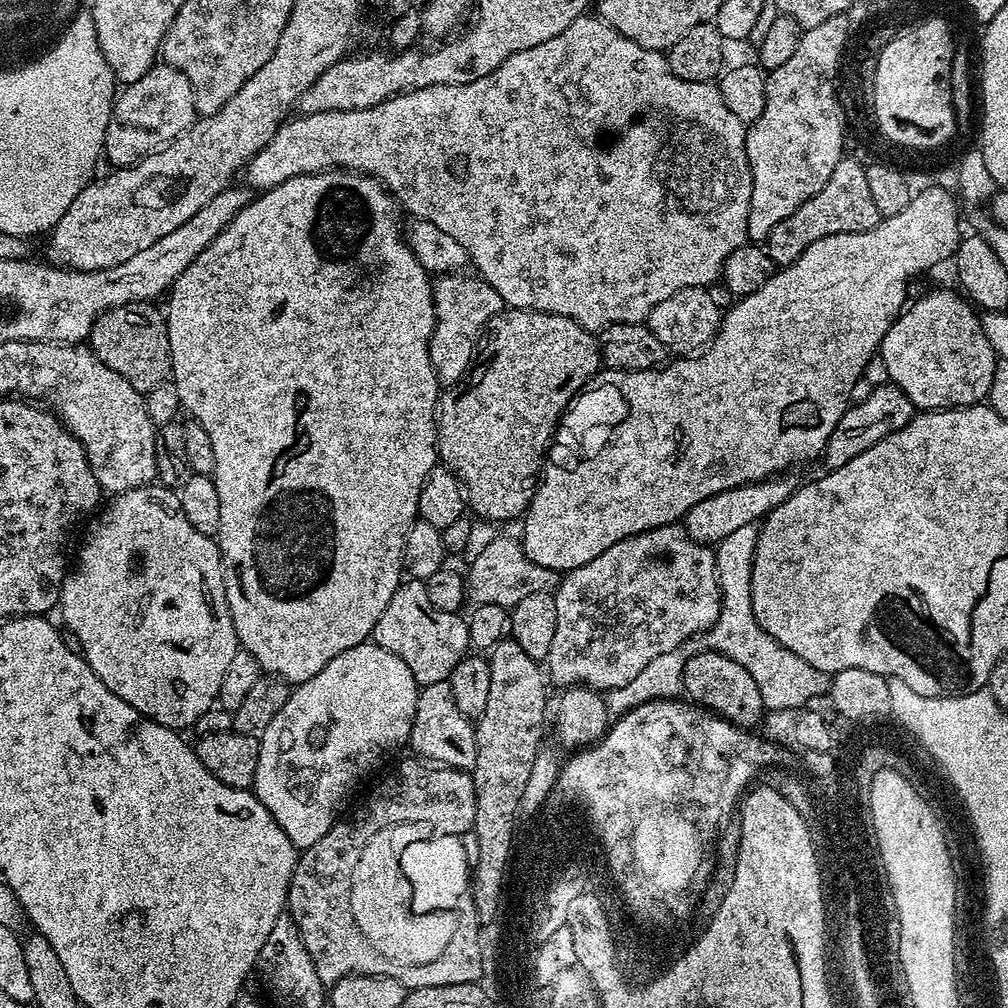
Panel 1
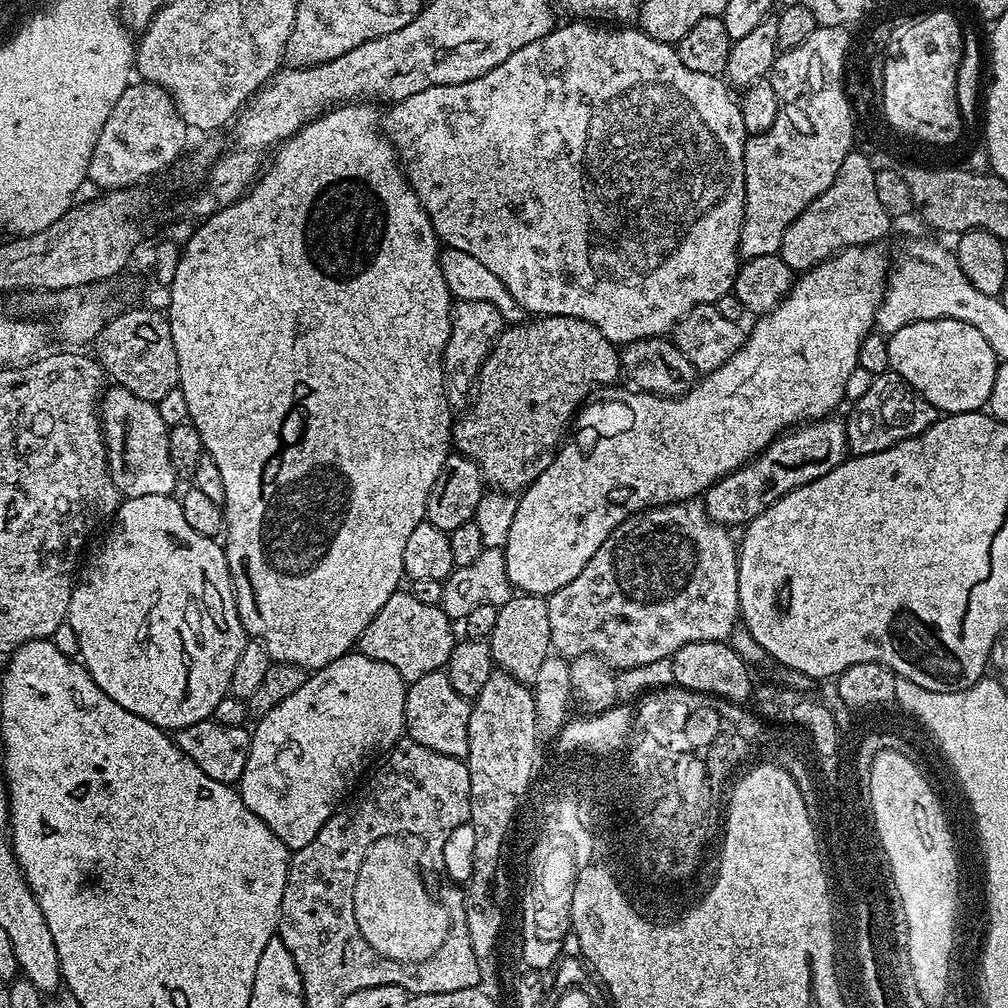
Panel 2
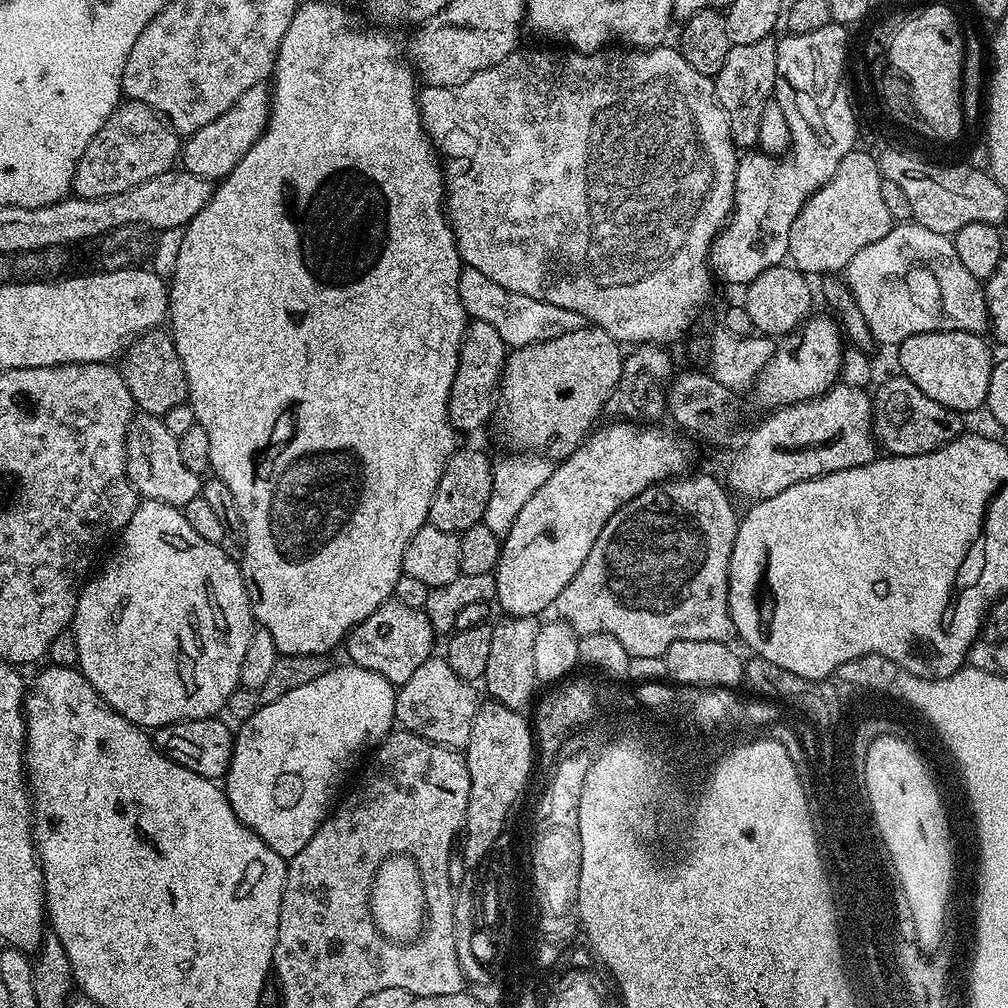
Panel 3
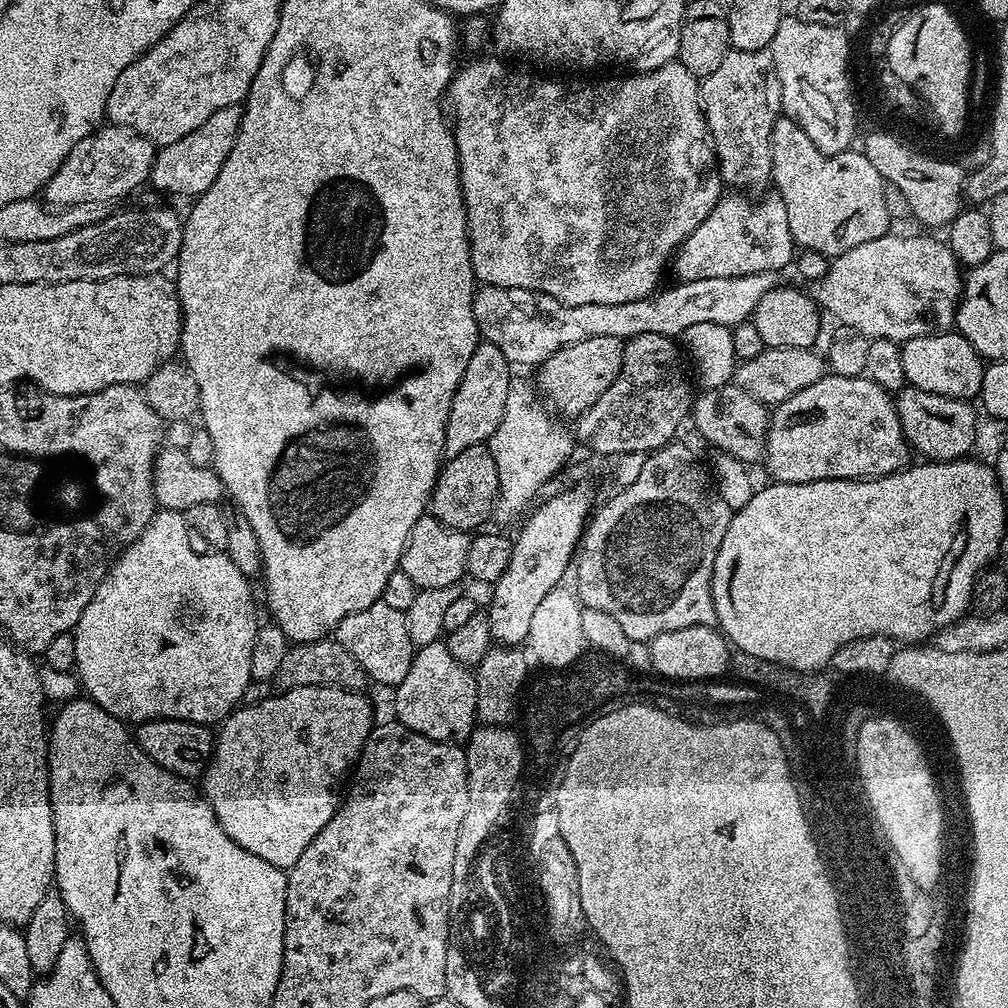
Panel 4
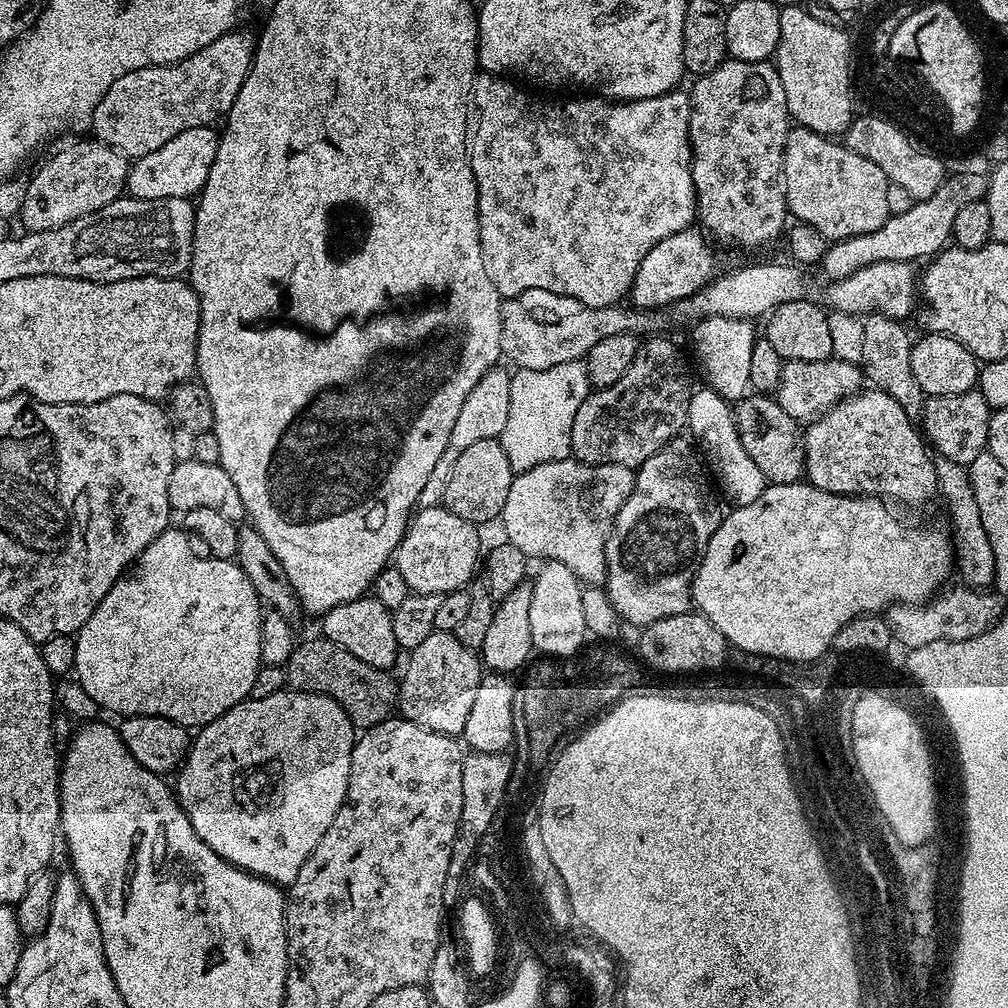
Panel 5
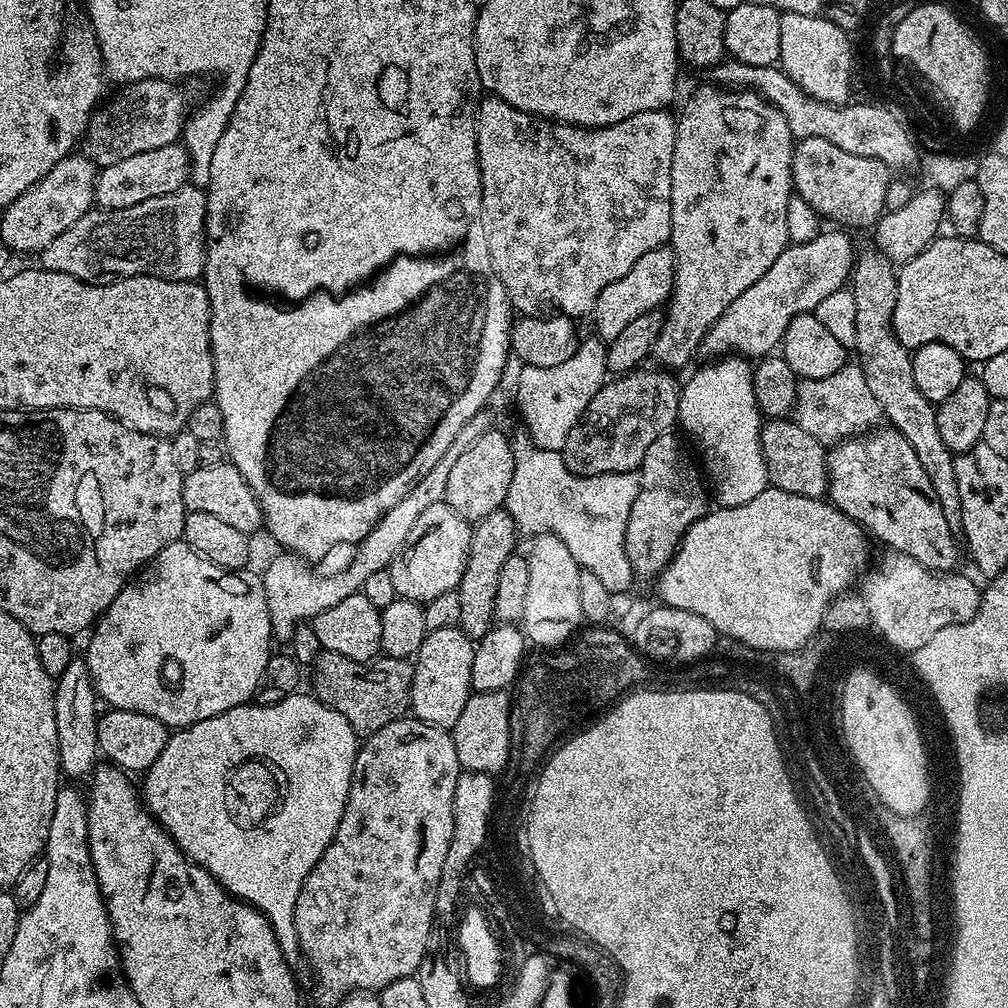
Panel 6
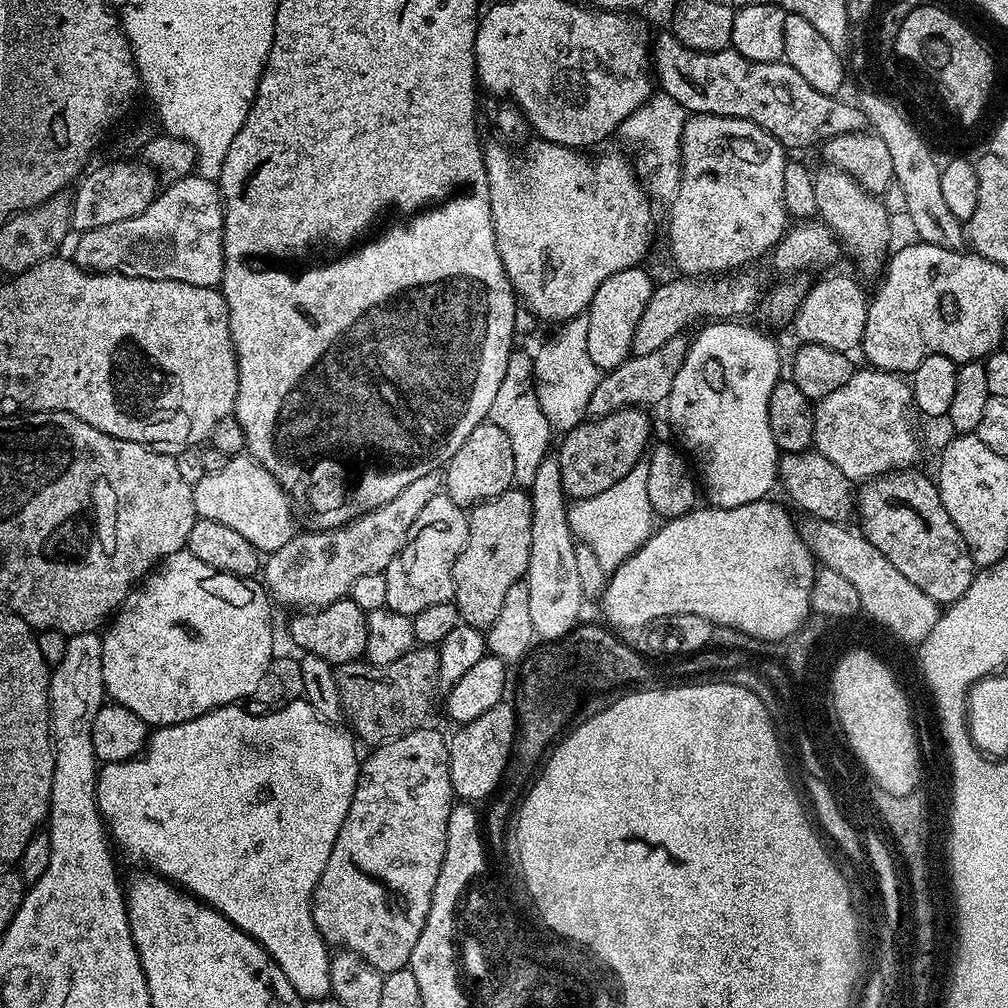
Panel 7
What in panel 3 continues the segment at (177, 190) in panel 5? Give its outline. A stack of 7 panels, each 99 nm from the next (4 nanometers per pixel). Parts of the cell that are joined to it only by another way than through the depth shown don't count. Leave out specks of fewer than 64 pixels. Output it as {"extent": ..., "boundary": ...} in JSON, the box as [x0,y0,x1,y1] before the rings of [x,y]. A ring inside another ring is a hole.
{"extent":[182,83,270,182],"boundary":[[[267,83],[258,86],[250,86],[226,114],[218,114],[214,122],[202,126],[202,130],[191,133],[182,144],[182,168],[183,171],[194,174],[203,180],[219,182],[238,166],[238,162],[258,142],[258,138],[264,132],[268,124],[268,110],[270,107],[270,88]]]}

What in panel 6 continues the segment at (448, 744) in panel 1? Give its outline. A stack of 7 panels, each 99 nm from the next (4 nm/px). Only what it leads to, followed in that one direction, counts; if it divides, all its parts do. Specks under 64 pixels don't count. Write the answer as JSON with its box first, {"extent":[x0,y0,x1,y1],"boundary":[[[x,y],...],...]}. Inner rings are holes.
{"extent":[410,626,476,729],"boundary":[[[458,626],[447,627],[429,632],[427,638],[414,657],[412,666],[412,689],[410,690],[410,712],[415,719],[425,720],[427,724],[436,724],[442,729],[451,729],[454,722],[458,722],[462,710],[466,710],[466,702],[471,698],[472,671],[474,670],[474,654],[476,644],[472,637],[466,635]]]}

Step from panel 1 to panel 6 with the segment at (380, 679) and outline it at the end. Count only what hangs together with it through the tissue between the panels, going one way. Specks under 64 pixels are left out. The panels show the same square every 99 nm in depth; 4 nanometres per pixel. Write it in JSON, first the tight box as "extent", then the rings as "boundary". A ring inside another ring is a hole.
{"extent":[142,690,358,962],"boundary":[[[297,690],[273,704],[249,702],[242,706],[234,706],[222,714],[214,714],[214,718],[206,718],[202,722],[194,722],[190,726],[173,731],[169,735],[166,747],[162,749],[162,754],[158,754],[157,760],[154,761],[154,766],[150,766],[142,776],[144,807],[151,812],[157,822],[164,825],[172,841],[188,855],[188,859],[205,868],[231,896],[246,904],[252,904],[266,917],[278,938],[282,954],[289,962],[296,962],[296,959],[299,961],[302,956],[298,930],[294,926],[294,910],[298,894],[302,890],[302,882],[306,882],[310,870],[314,870],[314,866],[322,858],[322,854],[330,846],[338,830],[344,807],[348,804],[358,747],[358,734],[352,729],[350,722],[346,722],[346,718],[338,714],[338,710],[334,710],[329,704],[324,704],[316,699],[315,695],[305,692]]]}

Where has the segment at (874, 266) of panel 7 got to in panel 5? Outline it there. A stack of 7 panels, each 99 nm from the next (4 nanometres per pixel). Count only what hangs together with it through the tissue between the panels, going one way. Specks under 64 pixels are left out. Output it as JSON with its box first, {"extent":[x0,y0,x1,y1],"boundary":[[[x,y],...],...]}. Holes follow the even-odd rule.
{"extent":[859,312,994,589],"boundary":[[[873,312],[863,317],[864,338],[862,345],[862,358],[859,367],[863,375],[868,376],[871,387],[879,388],[880,391],[890,394],[902,410],[913,418],[919,417],[924,411],[926,399],[923,390],[918,386],[918,378],[914,378],[914,370],[910,366],[910,354],[914,343],[913,337],[908,337],[905,325],[893,316],[884,316],[881,312]],[[936,456],[932,461],[936,471],[936,491],[948,507],[948,520],[952,523],[950,539],[954,568],[960,572],[959,583],[969,588],[991,589],[994,585],[994,550],[990,550],[990,538],[982,527],[982,516],[978,514],[978,502],[974,502],[974,490],[970,486],[968,469],[964,464],[950,462],[950,458]]]}

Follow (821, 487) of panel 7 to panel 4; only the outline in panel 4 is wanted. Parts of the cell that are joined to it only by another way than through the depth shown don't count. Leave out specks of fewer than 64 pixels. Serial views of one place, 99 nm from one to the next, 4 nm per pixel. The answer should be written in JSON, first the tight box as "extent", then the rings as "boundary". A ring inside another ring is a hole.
{"extent":[690,382,769,466],"boundary":[[[729,382],[721,388],[701,391],[692,401],[690,424],[700,431],[700,436],[708,444],[713,444],[717,453],[733,456],[745,466],[759,461],[764,454],[764,444],[768,440],[769,409],[761,400],[755,400],[746,390]]]}

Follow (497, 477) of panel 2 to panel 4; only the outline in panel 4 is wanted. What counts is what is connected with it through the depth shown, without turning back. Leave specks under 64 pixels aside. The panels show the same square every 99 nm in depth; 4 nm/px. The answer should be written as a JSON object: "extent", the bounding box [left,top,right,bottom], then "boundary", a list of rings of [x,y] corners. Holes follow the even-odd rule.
{"extent":[534,338,623,418],"boundary":[[[586,338],[586,342],[559,348],[557,352],[550,354],[550,358],[546,358],[544,363],[539,365],[537,372],[540,373],[537,374],[536,380],[534,379],[534,384],[539,395],[545,396],[545,398],[543,397],[545,401],[552,400],[551,407],[561,417],[578,418],[590,406],[594,406],[594,402],[598,402],[598,398],[602,398],[602,394],[606,394],[606,390],[610,390],[614,378],[618,378],[618,374],[622,370],[623,357],[623,340]]]}

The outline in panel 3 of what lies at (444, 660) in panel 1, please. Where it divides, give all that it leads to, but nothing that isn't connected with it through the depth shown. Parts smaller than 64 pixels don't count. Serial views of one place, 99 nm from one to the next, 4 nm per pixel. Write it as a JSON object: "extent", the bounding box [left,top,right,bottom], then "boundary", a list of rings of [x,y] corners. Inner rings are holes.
{"extent":[346,598,438,686],"boundary":[[[393,598],[374,610],[370,618],[353,626],[346,641],[347,659],[366,670],[374,670],[374,674],[382,674],[393,686],[399,686],[433,655],[435,640],[438,640],[438,633],[432,628],[428,615],[421,609],[402,606],[402,602]]]}

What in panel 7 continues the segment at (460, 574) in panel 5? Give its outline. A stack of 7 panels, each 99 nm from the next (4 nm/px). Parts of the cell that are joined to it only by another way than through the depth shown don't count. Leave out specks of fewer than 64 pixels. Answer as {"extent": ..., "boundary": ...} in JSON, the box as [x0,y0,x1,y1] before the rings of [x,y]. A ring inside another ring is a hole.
{"extent":[385,494,468,617],"boundary":[[[441,494],[430,498],[430,502],[422,509],[422,514],[418,514],[418,522],[410,526],[408,541],[402,546],[402,550],[390,562],[390,566],[385,570],[386,578],[386,606],[403,616],[414,617],[426,606],[438,606],[438,602],[452,600],[452,595],[456,589],[456,579],[454,578],[454,562],[458,554],[468,541],[468,512],[454,503],[446,494]]]}

